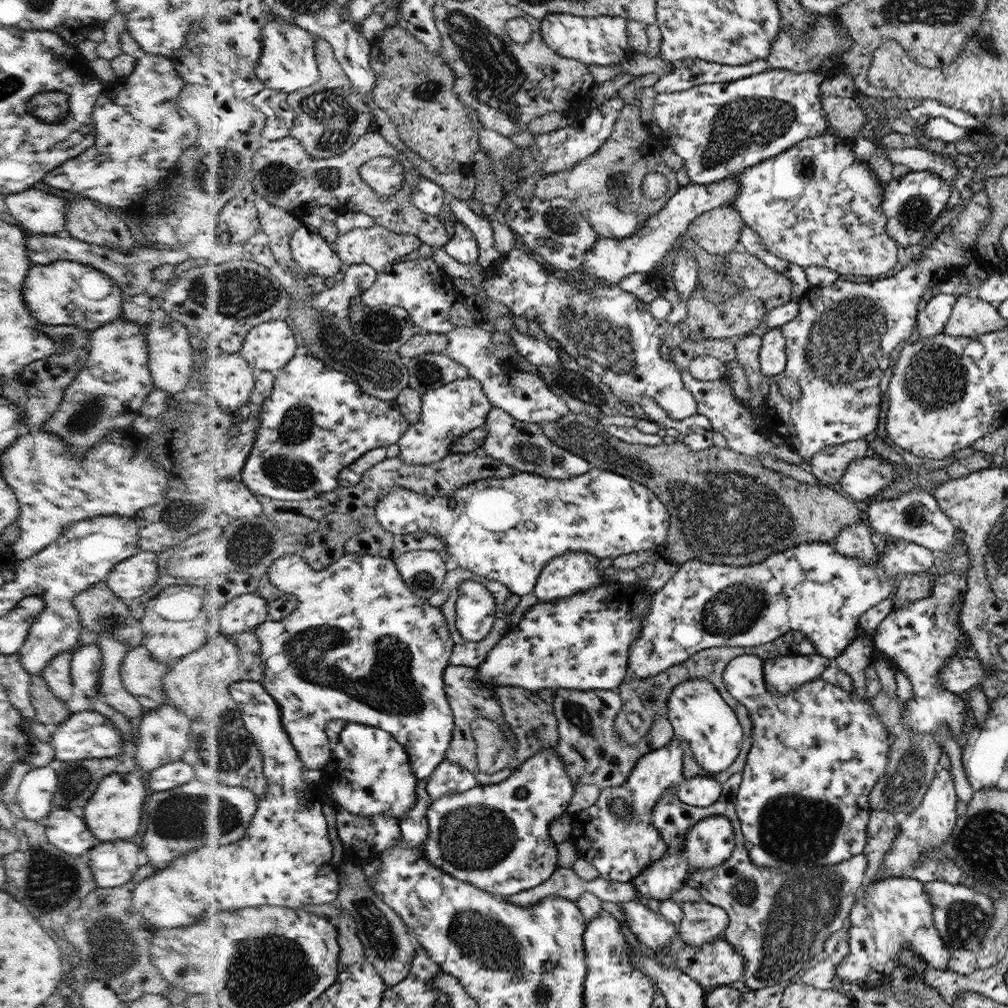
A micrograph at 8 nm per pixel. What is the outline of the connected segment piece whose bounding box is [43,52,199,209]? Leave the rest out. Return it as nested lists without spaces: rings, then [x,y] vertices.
[[[139,53],[136,56],[134,70],[127,77],[120,77],[105,84],[102,94],[97,98],[92,113],[96,135],[94,146],[47,172],[43,181],[52,188],[59,188],[59,193],[81,194],[107,208],[121,209],[138,201],[139,198],[144,198],[144,193],[162,182],[180,155],[191,149],[199,137],[199,124],[178,102],[182,87],[183,78],[176,70],[173,58]]]

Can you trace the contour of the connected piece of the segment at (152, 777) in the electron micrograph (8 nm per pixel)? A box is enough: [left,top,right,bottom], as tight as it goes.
[147,759,196,792]

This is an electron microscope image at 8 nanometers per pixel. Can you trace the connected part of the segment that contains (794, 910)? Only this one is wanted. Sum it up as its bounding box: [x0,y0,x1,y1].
[652,772,868,990]

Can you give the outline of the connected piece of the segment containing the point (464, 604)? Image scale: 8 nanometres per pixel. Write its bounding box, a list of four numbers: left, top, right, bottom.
[455,580,495,642]

